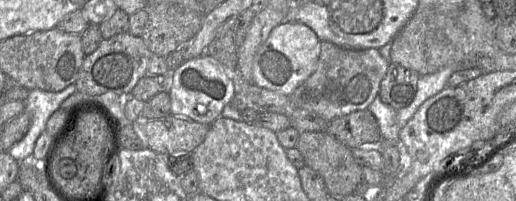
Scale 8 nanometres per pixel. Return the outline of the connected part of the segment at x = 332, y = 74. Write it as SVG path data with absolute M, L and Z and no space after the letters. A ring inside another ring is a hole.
M320 41L316 69L290 97L296 108L315 112L330 122L354 111L367 109L378 96L390 63L379 49L348 49Z

